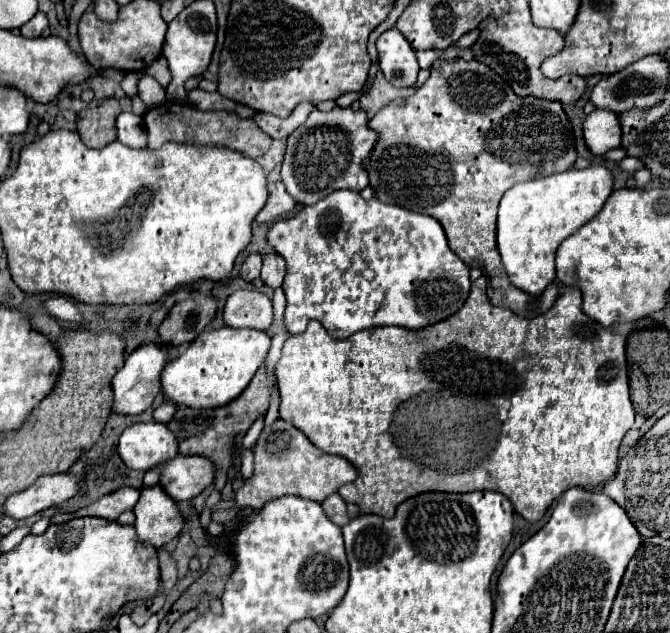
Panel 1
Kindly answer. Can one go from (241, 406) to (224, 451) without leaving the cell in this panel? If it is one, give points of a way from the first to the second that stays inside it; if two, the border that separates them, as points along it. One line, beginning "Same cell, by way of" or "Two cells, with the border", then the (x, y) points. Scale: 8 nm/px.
Same cell, by way of (230, 427)

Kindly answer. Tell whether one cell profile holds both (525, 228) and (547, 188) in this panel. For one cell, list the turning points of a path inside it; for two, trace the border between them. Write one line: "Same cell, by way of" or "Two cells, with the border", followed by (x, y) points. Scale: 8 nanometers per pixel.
Same cell, by way of (536, 208)

